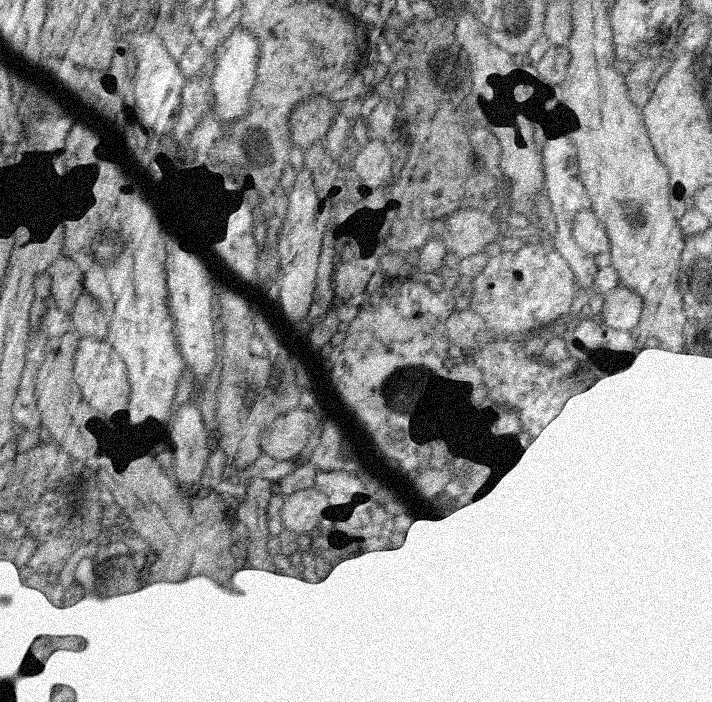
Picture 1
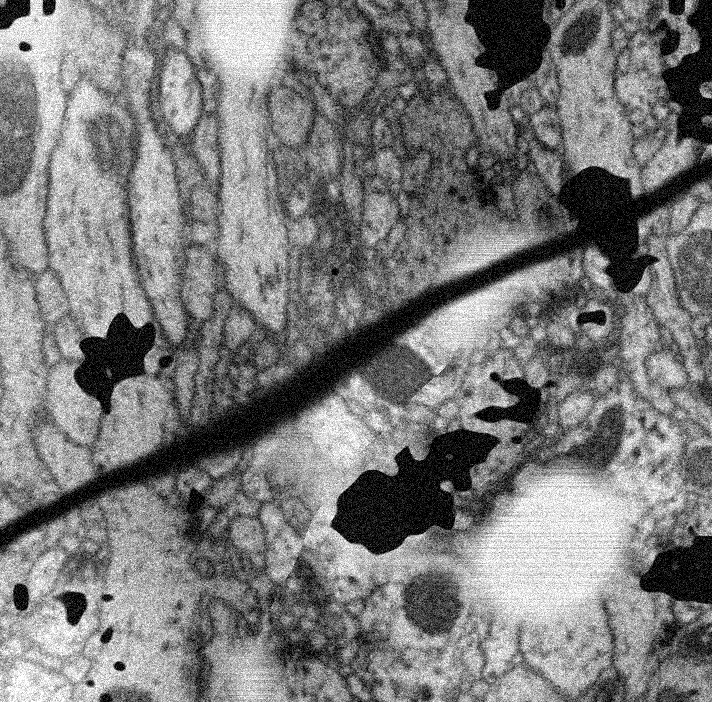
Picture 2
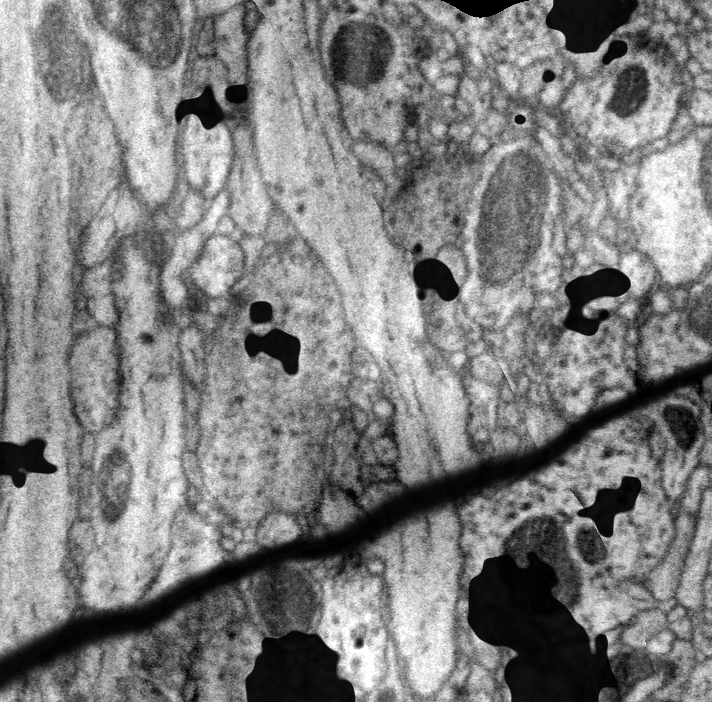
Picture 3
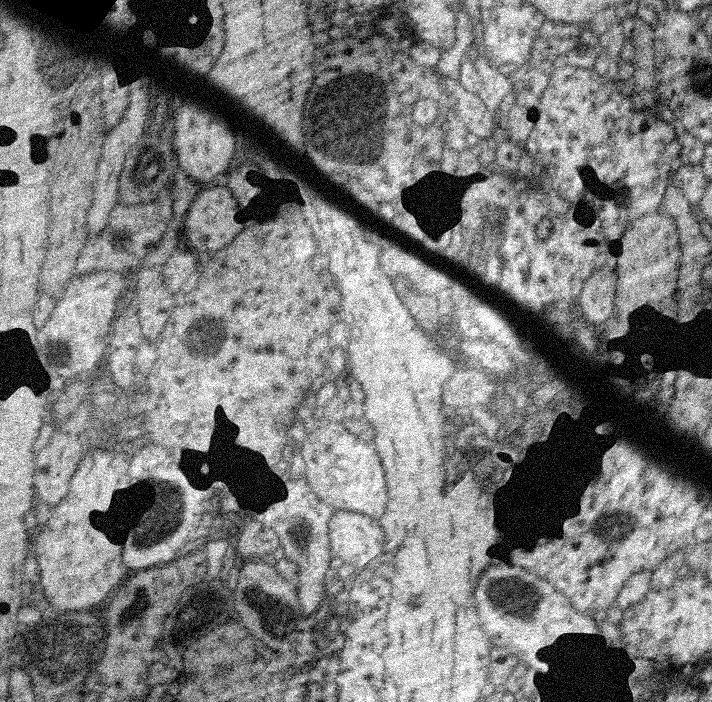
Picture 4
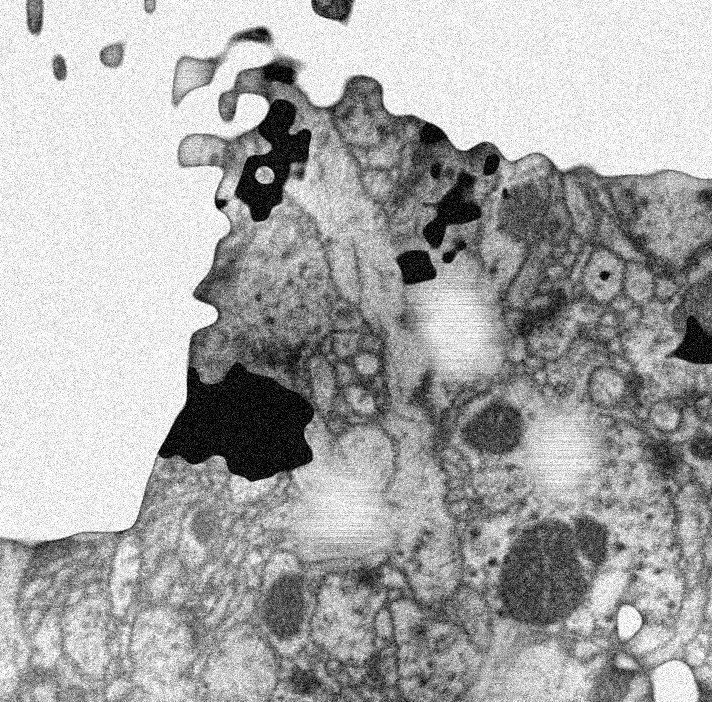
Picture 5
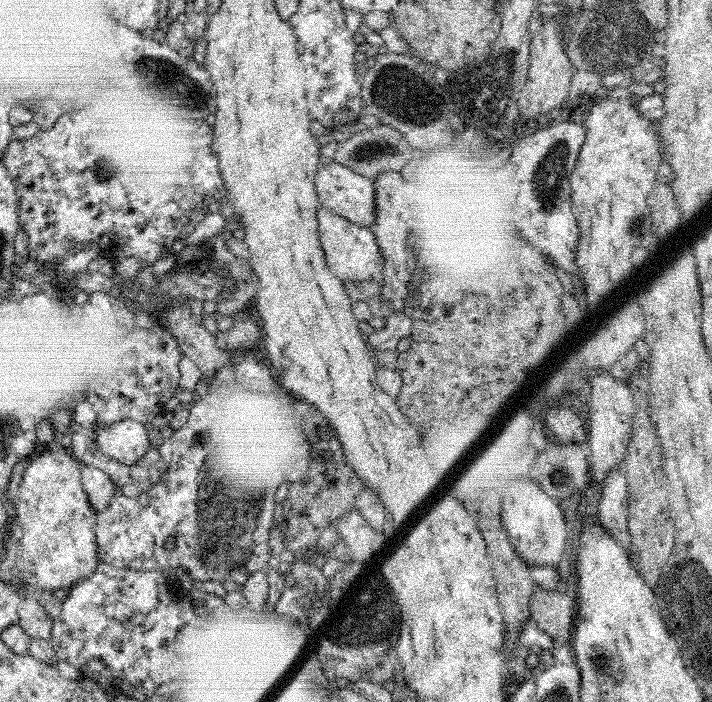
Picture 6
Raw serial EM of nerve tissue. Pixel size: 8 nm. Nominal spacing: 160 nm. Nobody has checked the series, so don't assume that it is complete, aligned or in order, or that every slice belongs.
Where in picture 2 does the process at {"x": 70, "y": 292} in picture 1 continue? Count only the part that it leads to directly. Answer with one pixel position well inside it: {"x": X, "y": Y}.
{"x": 52, "y": 301}

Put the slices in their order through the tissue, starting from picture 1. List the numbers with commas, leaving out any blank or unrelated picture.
1, 2, 5, 3, 6, 4

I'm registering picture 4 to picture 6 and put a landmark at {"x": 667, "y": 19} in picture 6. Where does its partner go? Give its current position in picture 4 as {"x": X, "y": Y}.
{"x": 10, "y": 663}

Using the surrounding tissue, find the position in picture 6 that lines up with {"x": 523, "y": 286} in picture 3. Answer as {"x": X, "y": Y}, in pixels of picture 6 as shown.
{"x": 208, "y": 447}

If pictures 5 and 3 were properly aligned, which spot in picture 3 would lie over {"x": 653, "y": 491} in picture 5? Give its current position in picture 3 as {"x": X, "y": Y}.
{"x": 633, "y": 454}

